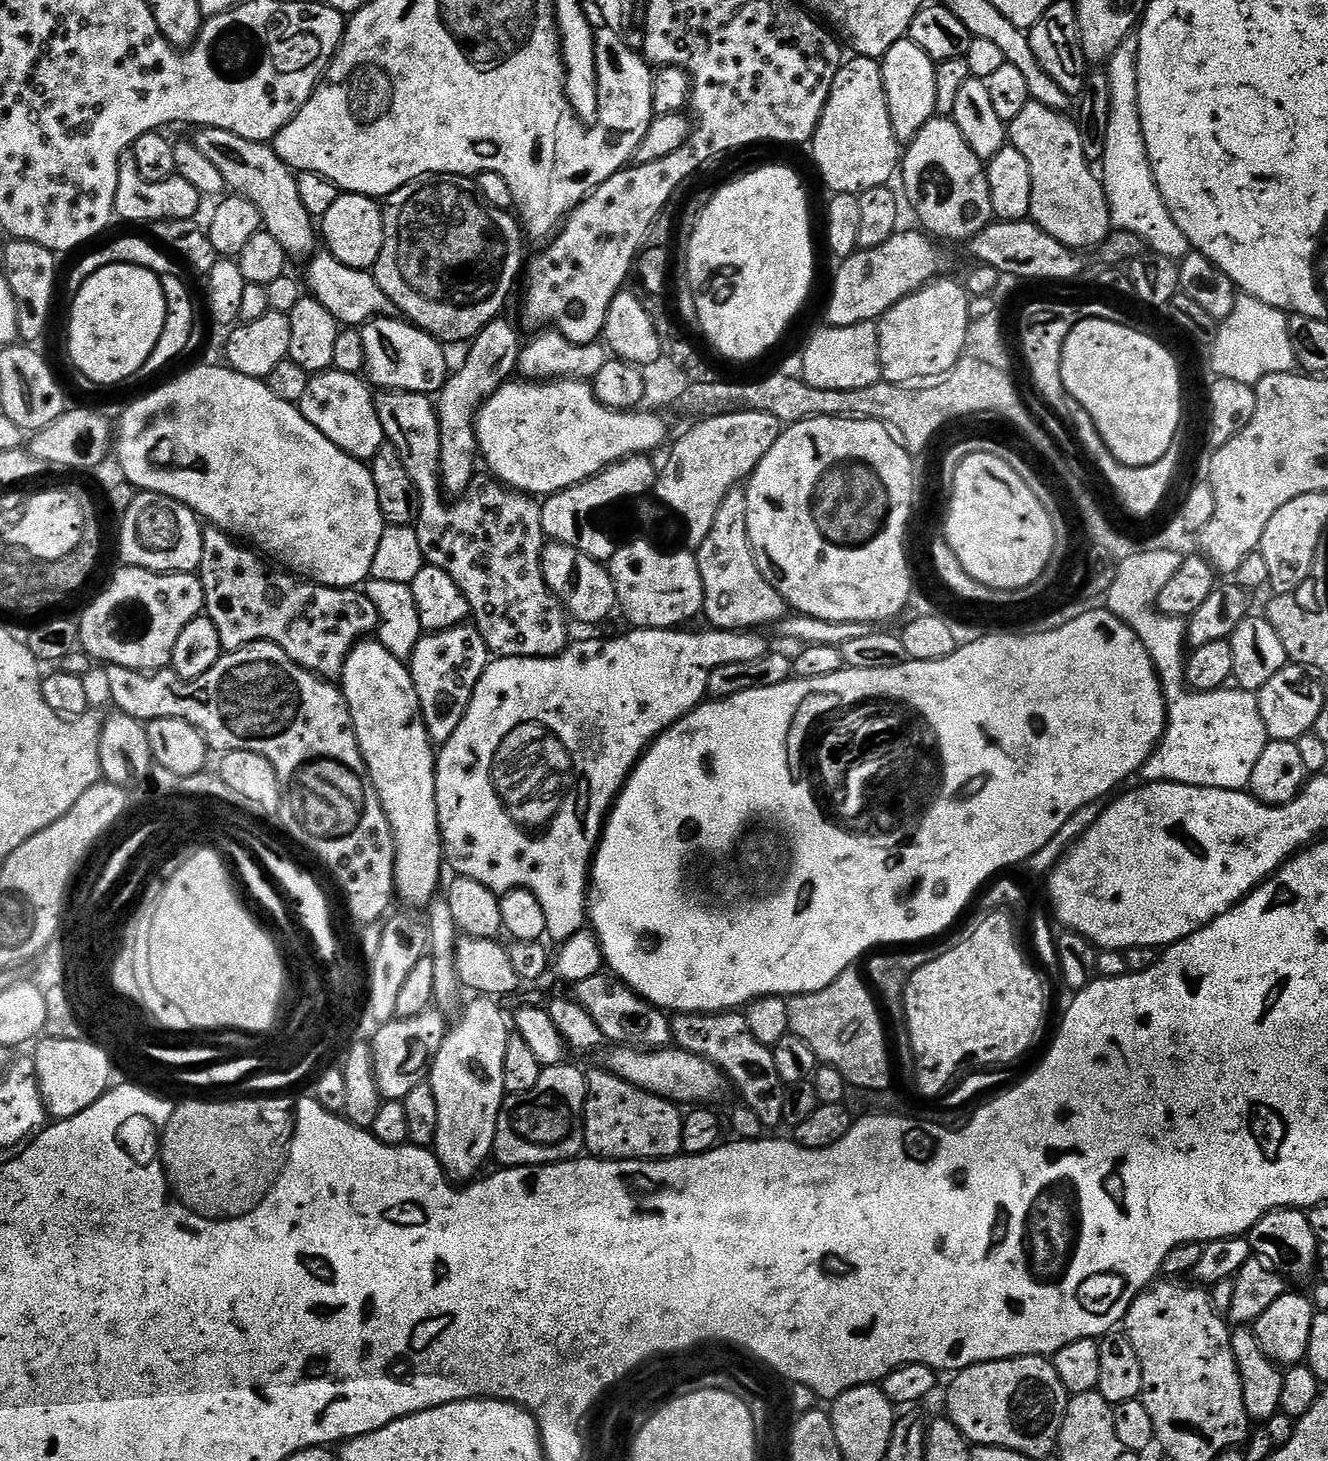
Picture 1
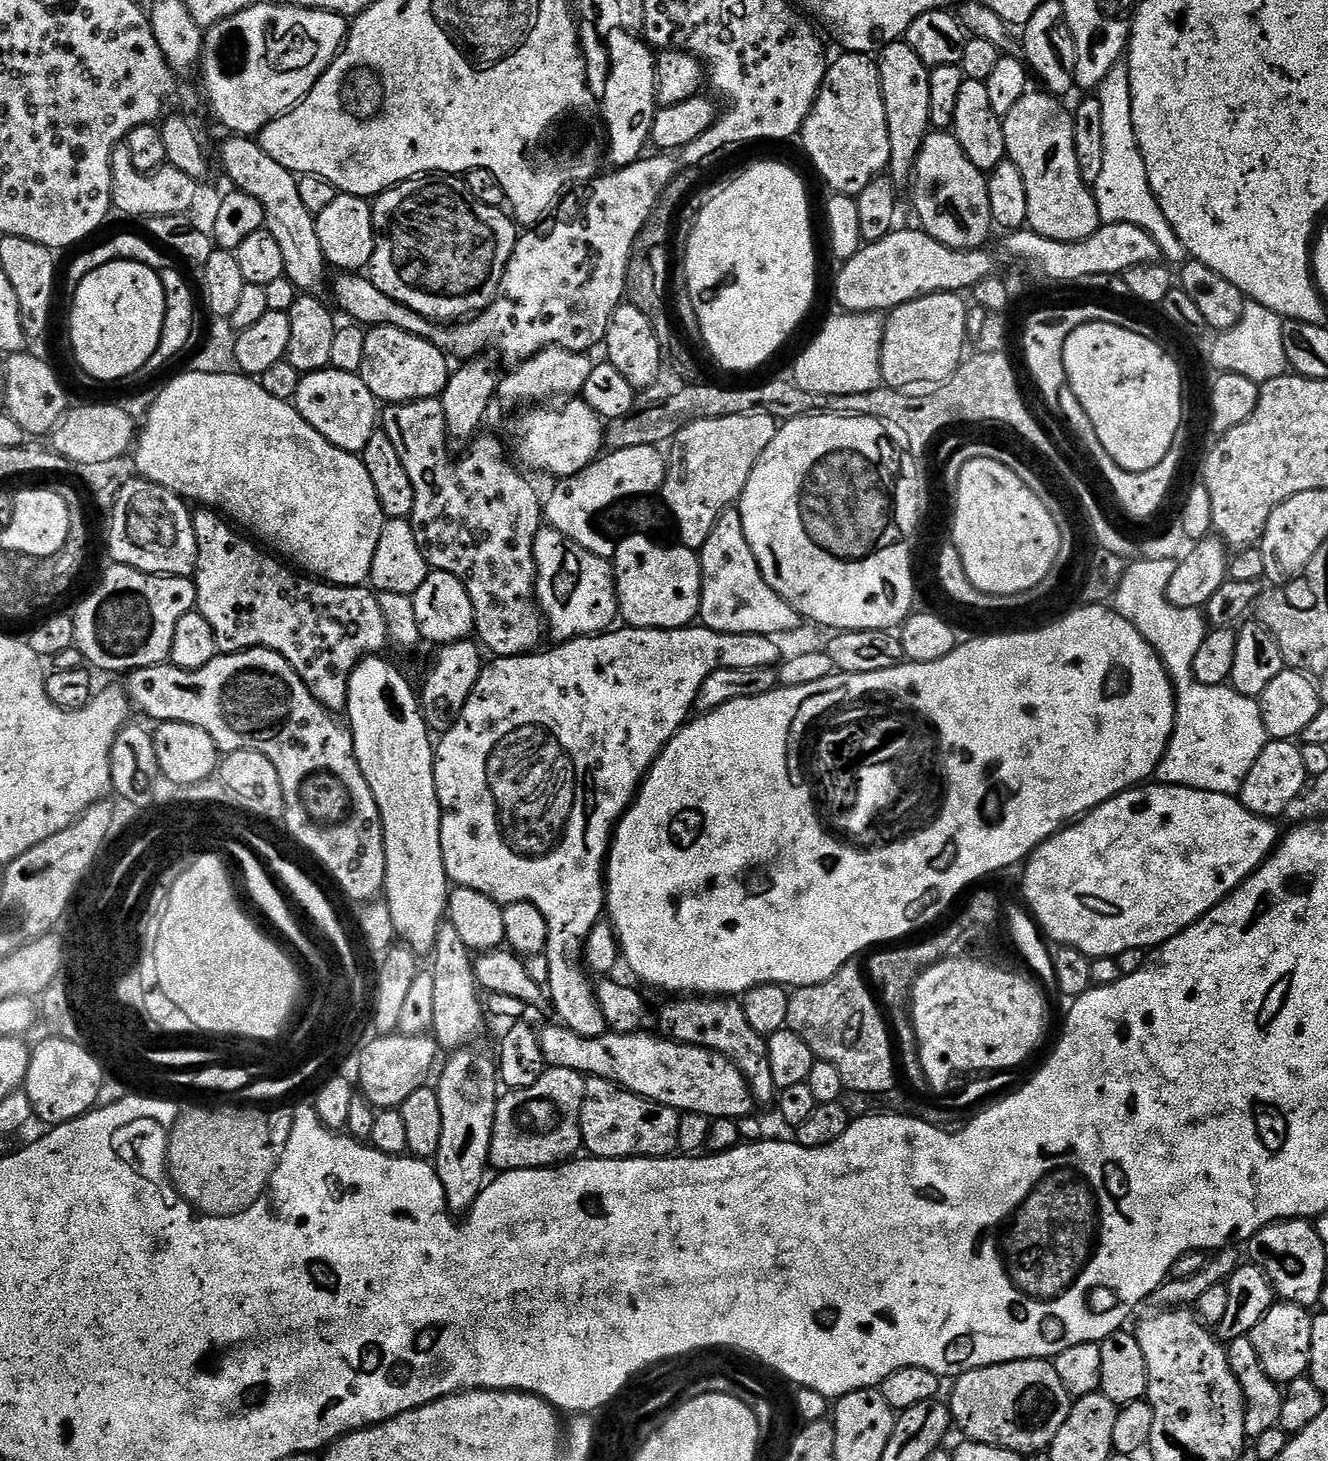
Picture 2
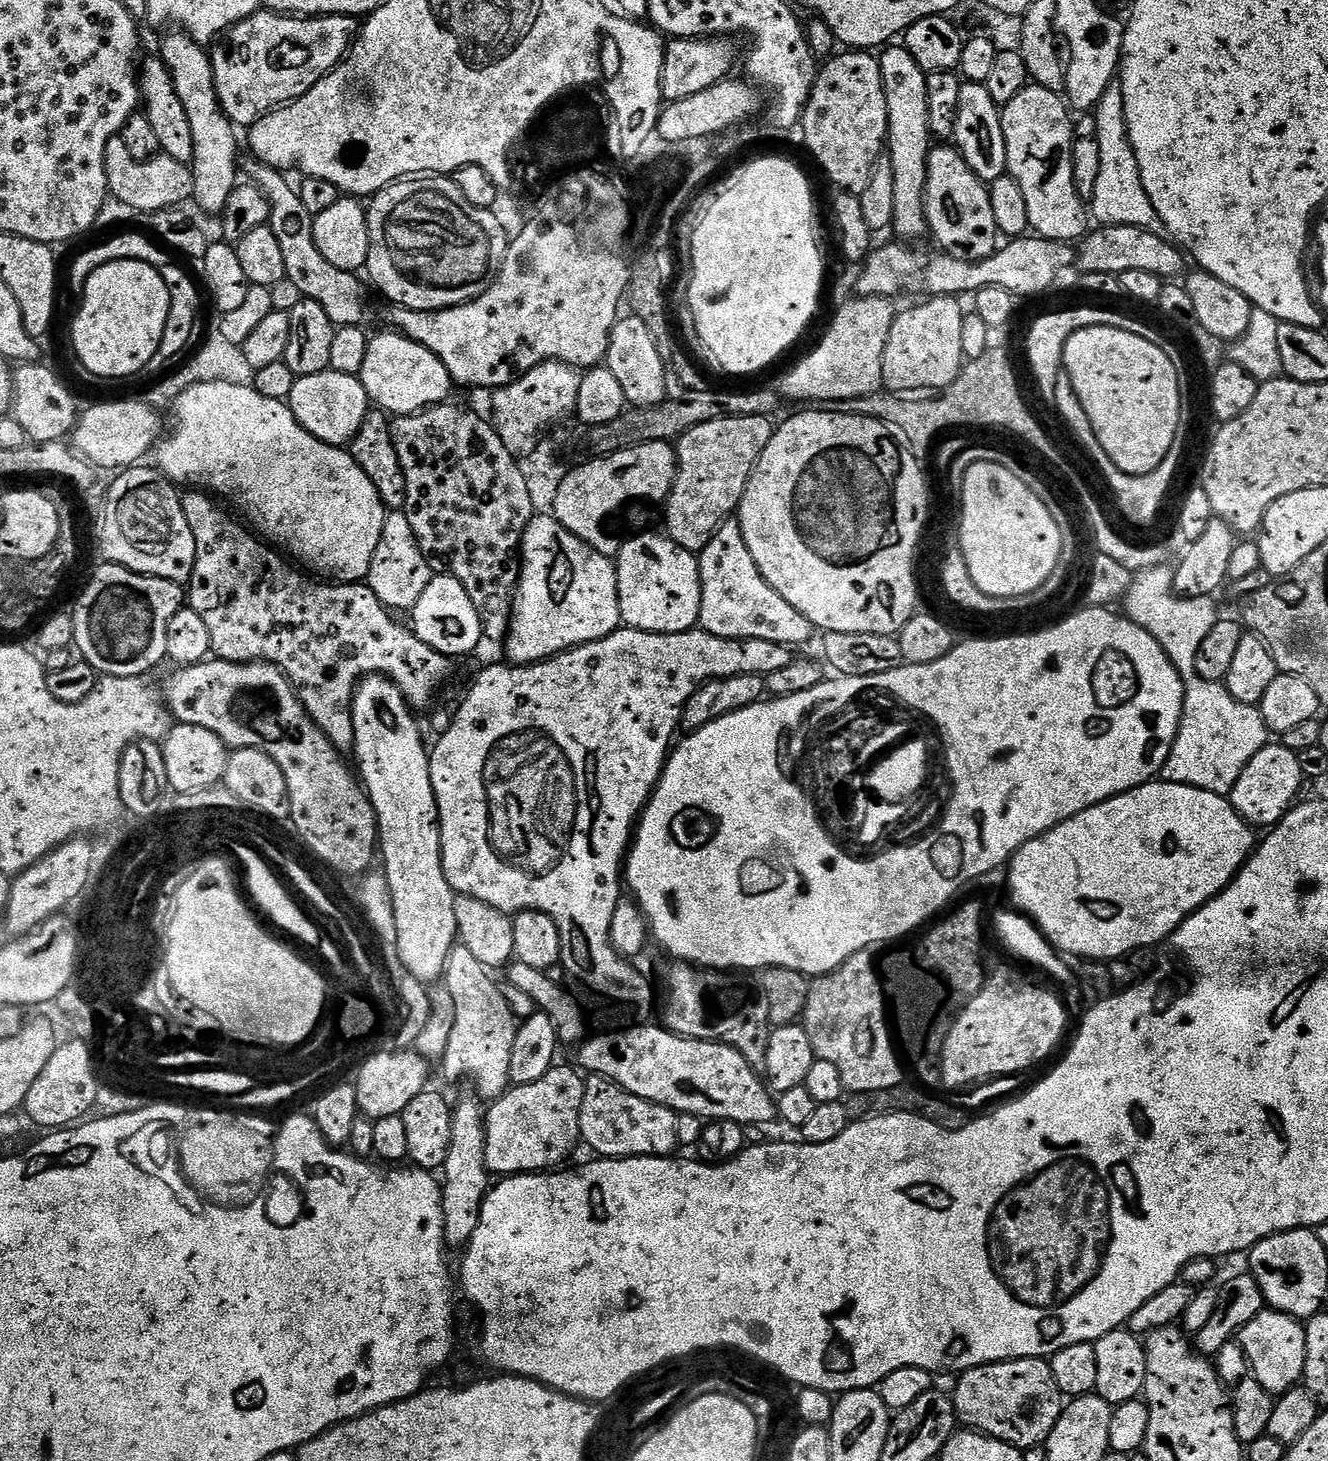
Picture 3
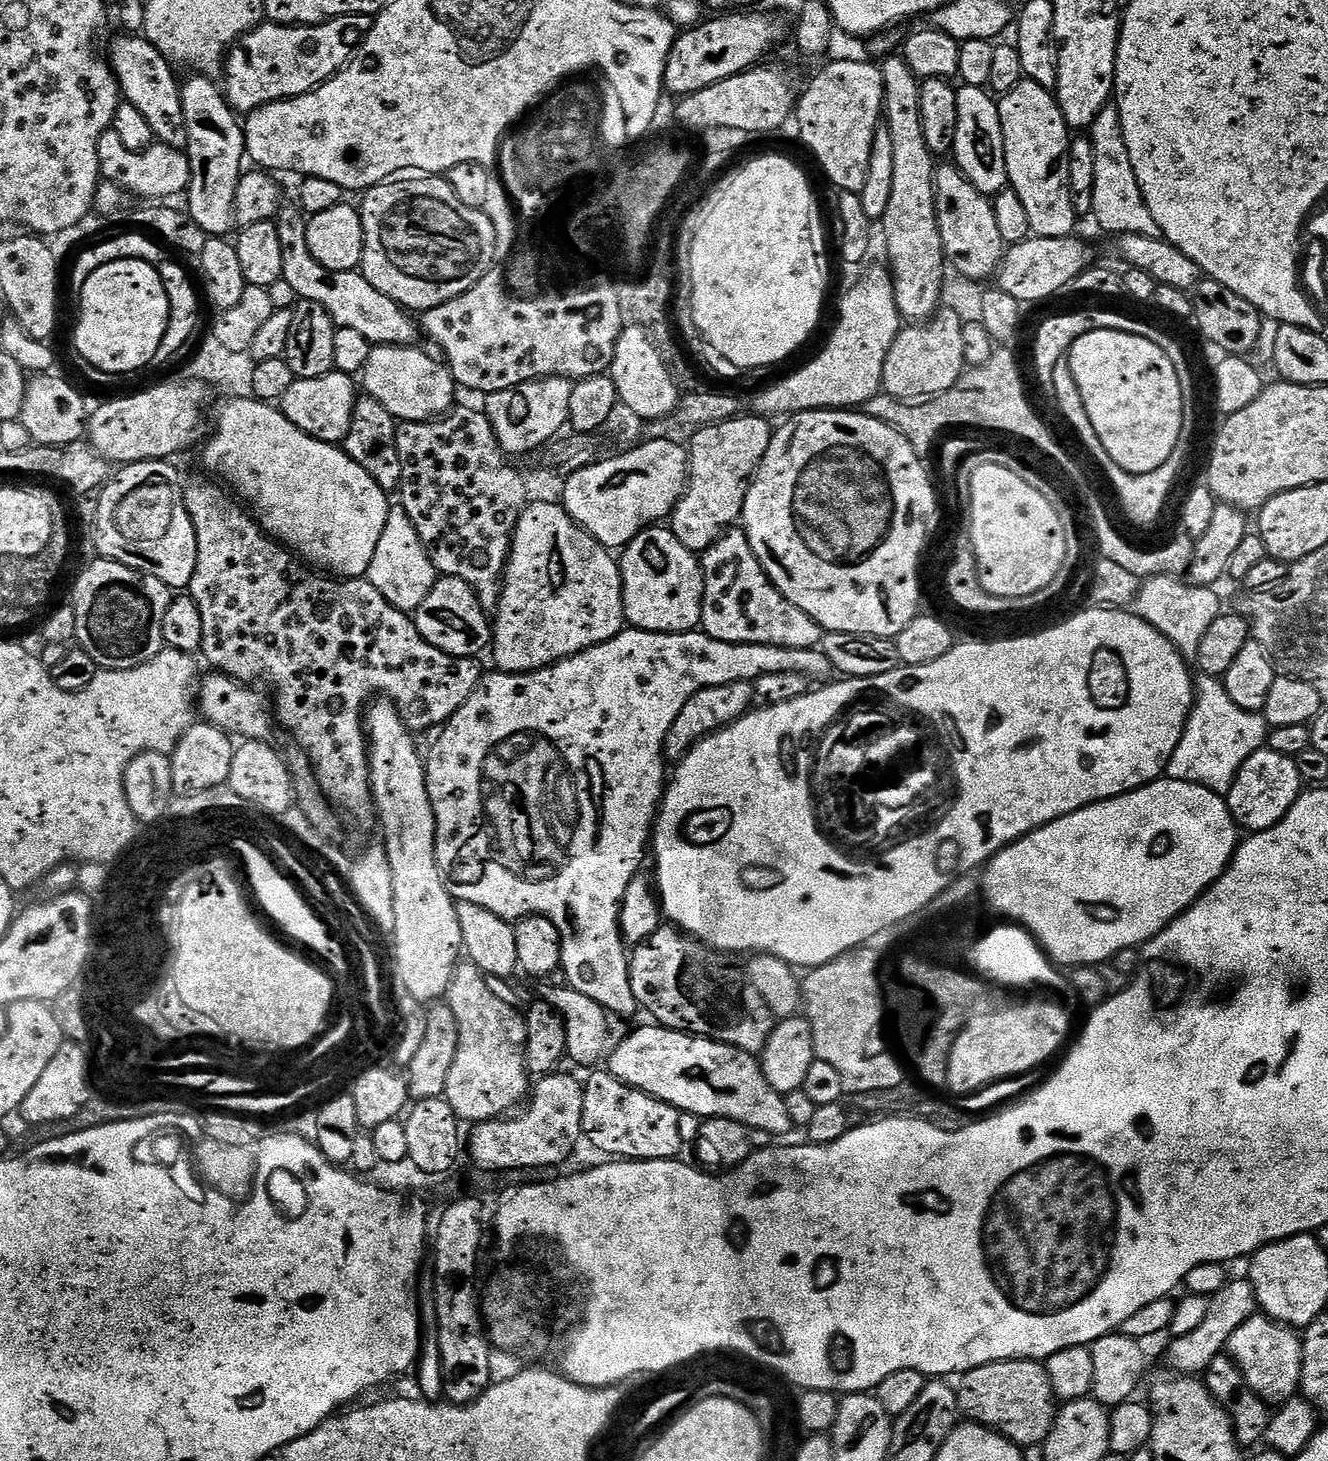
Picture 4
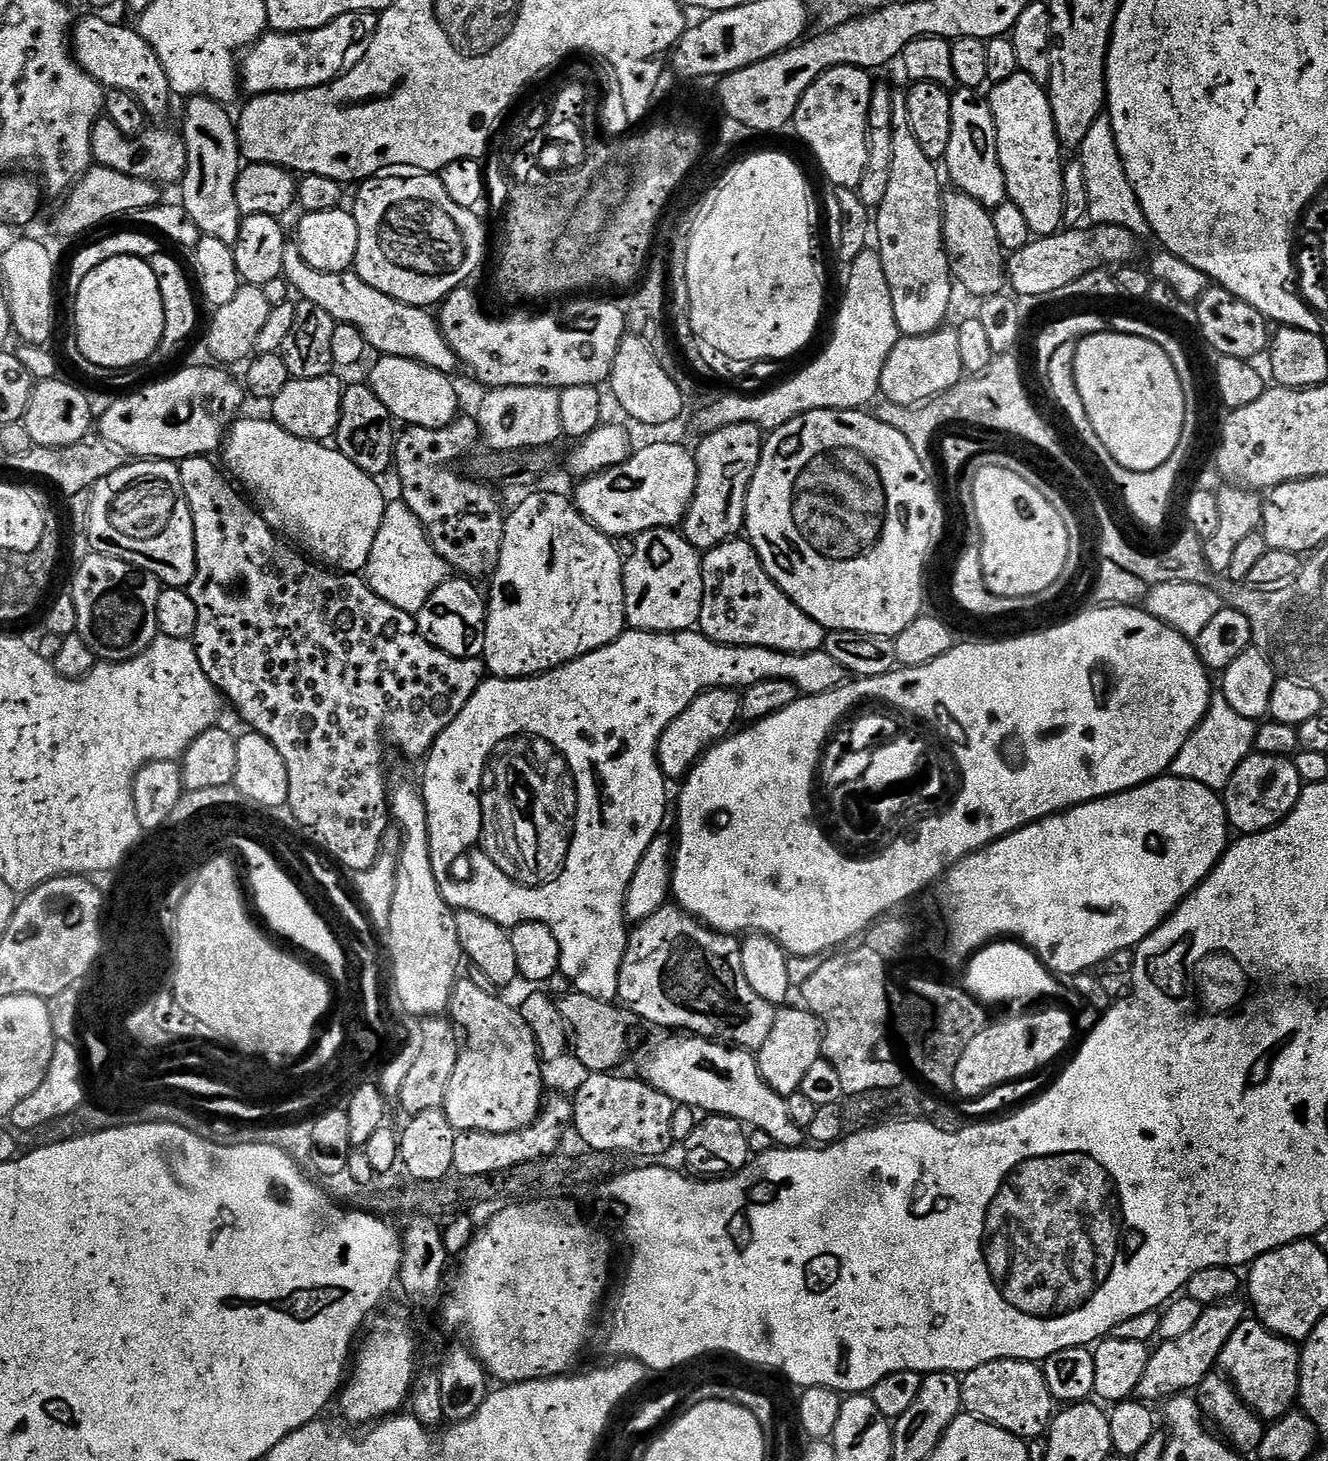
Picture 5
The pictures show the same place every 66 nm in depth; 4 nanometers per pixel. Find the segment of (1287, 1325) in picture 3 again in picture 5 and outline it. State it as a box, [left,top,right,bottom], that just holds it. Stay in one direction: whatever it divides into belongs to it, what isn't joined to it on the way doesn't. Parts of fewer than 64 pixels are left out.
[1219,1318,1300,1422]

